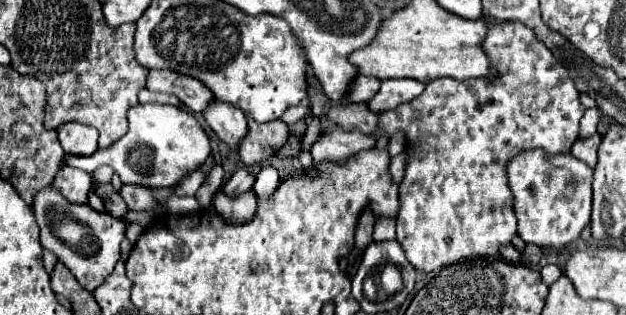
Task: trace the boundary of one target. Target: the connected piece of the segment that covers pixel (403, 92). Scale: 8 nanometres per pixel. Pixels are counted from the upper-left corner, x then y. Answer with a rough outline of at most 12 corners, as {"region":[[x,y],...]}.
{"region":[[385,79],[367,101],[371,111],[391,111],[425,91],[415,79]]}

